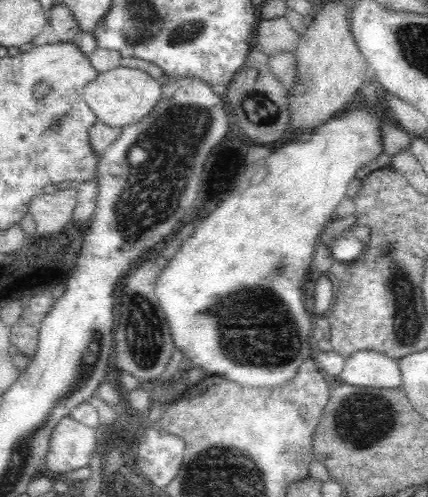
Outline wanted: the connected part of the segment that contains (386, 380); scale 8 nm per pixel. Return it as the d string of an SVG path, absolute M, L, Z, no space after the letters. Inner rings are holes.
M357 350L345 359L337 381L352 386L392 389L401 386L402 373L398 359L373 350Z

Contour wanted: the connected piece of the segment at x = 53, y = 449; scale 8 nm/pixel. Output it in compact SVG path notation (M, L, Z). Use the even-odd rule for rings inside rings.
M64 416L52 432L43 468L66 474L85 472L96 448L95 429Z

